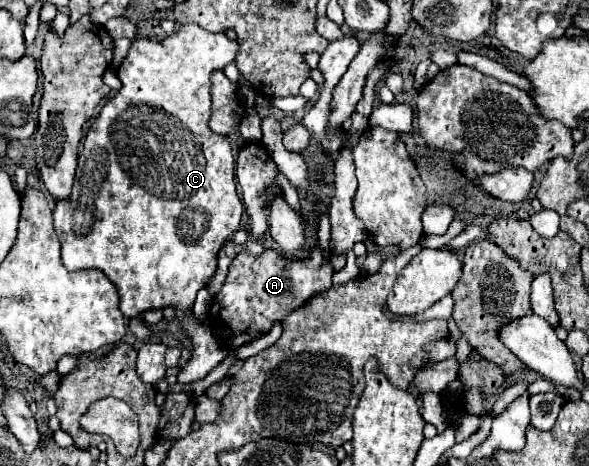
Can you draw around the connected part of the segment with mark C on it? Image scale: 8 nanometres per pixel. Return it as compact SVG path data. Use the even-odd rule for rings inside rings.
M197 24L179 26L179 30L175 34L171 34L169 38L165 38L163 42L153 42L153 40L143 40L143 38L133 40L133 46L131 46L127 58L123 60L123 64L117 70L117 76L123 82L123 88L103 106L101 114L95 118L93 126L89 128L83 150L79 154L79 166L77 166L77 172L75 172L75 182L73 182L71 196L65 198L65 200L59 200L55 204L55 210L53 210L55 230L57 230L57 236L61 240L61 260L67 266L67 270L81 270L81 268L99 268L99 270L103 270L109 276L109 280L115 282L115 286L119 290L121 312L127 318L135 318L137 314L141 314L145 310L151 310L151 308L165 308L165 306L175 306L177 308L175 314L179 316L181 324L185 326L187 334L193 340L193 358L187 362L187 366L183 366L181 374L177 376L177 380L181 384L191 384L191 382L203 380L227 356L227 348L219 340L219 336L215 336L209 326L203 326L203 324L197 324L195 320L191 320L187 316L187 308L193 306L197 292L203 286L207 286L209 278L213 276L213 272L217 268L217 252L225 244L225 240L229 240L233 236L233 232L239 230L239 222L241 222L241 214L243 214L243 204L241 204L241 200L235 192L235 182L233 182L235 160L233 160L233 154L231 154L231 144L225 136L219 136L209 128L209 118L211 118L211 74L215 70L223 70L227 64L231 64L237 56L237 50L239 50L237 40L231 40L225 34L211 34L203 28L199 28Z

